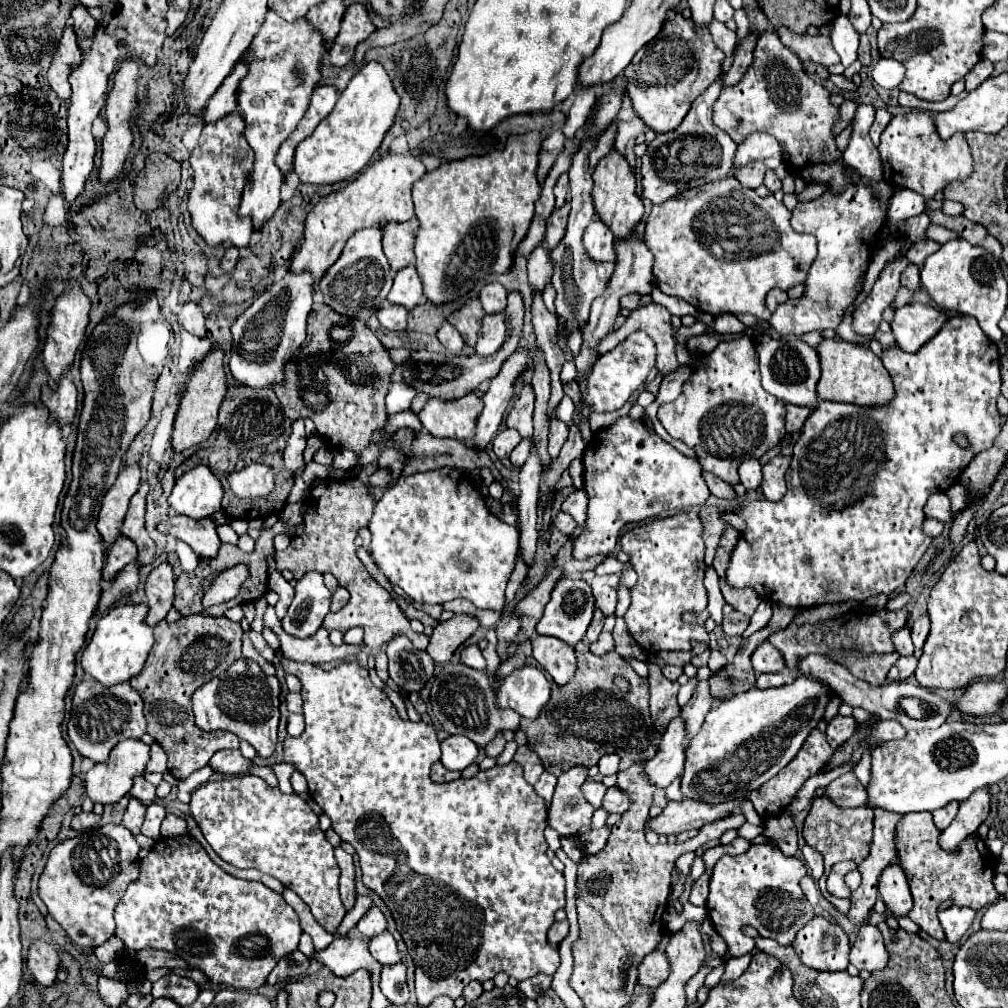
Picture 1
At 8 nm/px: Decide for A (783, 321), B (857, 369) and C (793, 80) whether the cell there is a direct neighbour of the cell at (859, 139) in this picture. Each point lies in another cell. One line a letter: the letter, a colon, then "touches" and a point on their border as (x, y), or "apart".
A: touches (878, 194)
B: apart
C: touches (844, 160)

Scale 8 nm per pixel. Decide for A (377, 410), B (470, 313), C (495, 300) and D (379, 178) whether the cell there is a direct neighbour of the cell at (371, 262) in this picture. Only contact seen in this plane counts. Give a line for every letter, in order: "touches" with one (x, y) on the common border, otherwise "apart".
A: touches (335, 311)
B: apart
C: apart
D: touches (342, 250)

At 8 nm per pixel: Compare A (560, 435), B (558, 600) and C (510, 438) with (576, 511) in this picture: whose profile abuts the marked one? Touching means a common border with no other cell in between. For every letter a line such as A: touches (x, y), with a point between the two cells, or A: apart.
A: apart
B: apart
C: apart

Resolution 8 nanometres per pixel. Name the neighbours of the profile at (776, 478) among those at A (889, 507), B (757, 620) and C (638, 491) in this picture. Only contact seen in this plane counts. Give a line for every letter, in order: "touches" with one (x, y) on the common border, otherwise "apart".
A: touches (786, 485)
B: apart
C: apart

